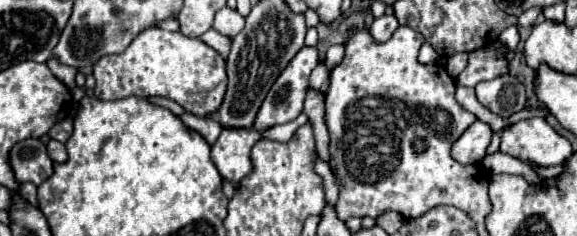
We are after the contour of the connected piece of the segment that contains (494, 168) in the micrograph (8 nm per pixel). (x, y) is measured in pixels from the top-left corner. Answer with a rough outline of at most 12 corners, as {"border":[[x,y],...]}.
{"border":[[489,154],[481,164],[491,174],[523,174],[543,182],[527,164],[503,154]]}

